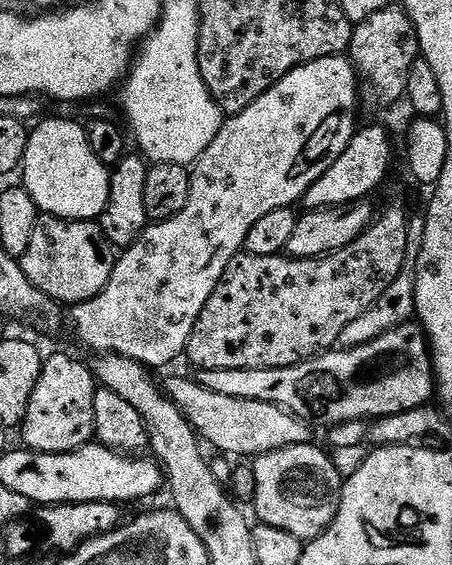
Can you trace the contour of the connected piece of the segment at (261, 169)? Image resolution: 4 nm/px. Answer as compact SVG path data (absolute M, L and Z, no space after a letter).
M340 54L317 58L313 62L295 68L289 74L285 74L285 78L281 78L281 82L277 82L268 92L261 94L261 98L257 98L257 102L245 106L245 110L241 110L241 114L226 117L223 125L219 127L217 138L213 138L213 142L209 142L209 150L205 150L205 154L201 154L201 158L196 160L191 168L191 189L189 190L189 202L185 202L185 210L181 210L181 214L168 220L148 223L141 238L137 238L137 242L129 245L116 259L115 269L105 290L101 290L101 294L97 294L92 300L87 300L84 304L76 304L70 309L69 320L70 323L71 320L75 323L76 338L85 347L92 348L92 353L116 352L119 356L133 358L139 364L146 364L151 370L163 368L166 364L173 363L178 356L182 357L187 351L187 343L193 334L193 326L197 322L201 310L205 310L205 302L209 302L209 298L213 294L217 282L221 282L229 262L234 256L240 255L244 251L243 243L249 230L253 230L255 223L260 218L265 218L265 214L270 214L272 210L298 205L302 201L303 195L309 190L309 186L313 186L313 182L317 182L317 178L321 178L321 174L325 174L325 170L329 170L329 166L333 166L333 162L337 162L337 158L341 158L345 146L349 146L349 142L356 134L355 111L358 108L361 108L361 81L355 71L354 64L346 55Z

